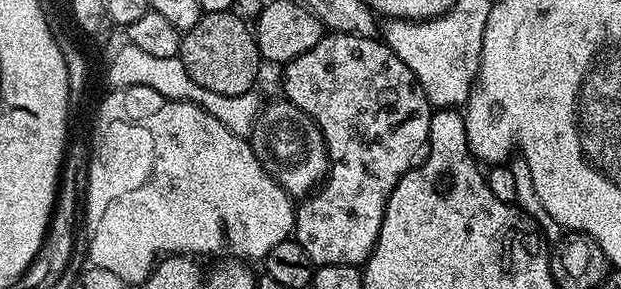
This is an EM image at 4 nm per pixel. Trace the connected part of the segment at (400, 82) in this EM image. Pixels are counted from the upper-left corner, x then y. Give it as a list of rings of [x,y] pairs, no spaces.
[[[330,31],[322,35],[321,41],[311,46],[307,54],[299,54],[299,58],[284,65],[283,72],[284,99],[290,100],[299,110],[308,112],[315,121],[325,139],[330,162],[329,171],[320,187],[296,205],[295,238],[299,246],[307,250],[307,258],[311,258],[314,265],[364,265],[379,238],[389,196],[410,168],[414,167],[419,153],[429,143],[434,109],[423,89],[417,85],[415,74],[411,74],[407,62],[396,56],[388,44],[374,37],[355,37]]]

